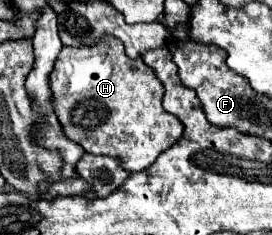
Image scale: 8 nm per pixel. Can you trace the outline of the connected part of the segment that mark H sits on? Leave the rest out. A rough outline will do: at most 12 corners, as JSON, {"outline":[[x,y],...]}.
{"outline":[[123,44],[63,46],[49,74],[67,138],[149,168],[183,136]]}

